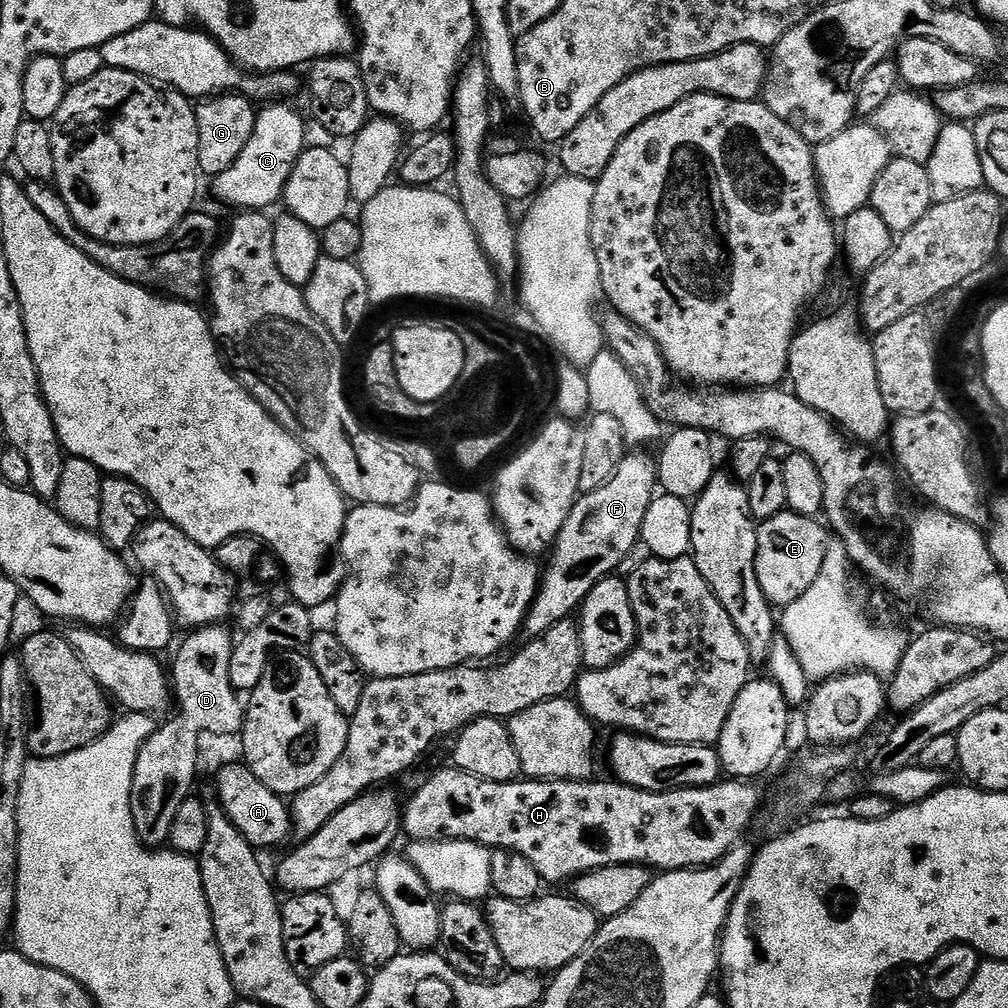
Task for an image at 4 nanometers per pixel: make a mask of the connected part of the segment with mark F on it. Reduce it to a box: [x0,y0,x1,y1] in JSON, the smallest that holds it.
[524,451,658,638]

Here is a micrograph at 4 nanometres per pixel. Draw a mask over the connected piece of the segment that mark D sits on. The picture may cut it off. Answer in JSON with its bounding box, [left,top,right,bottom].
[131,624,246,850]

